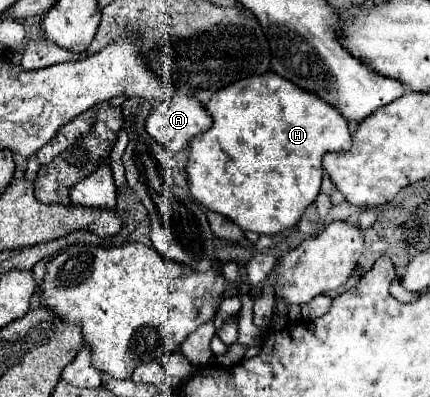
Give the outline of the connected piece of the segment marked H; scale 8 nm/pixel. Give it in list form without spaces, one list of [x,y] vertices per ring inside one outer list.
[[[276,72],[242,78],[218,90],[206,104],[214,124],[190,142],[188,184],[192,196],[208,210],[214,210],[244,230],[258,234],[278,234],[296,226],[304,210],[316,200],[322,184],[322,158],[326,152],[350,150],[352,136],[340,112],[320,96],[294,86]]]

